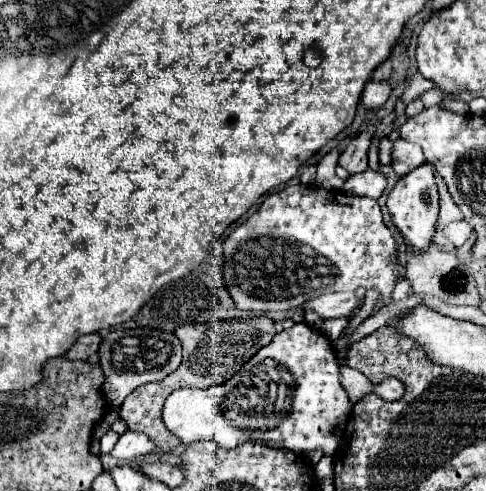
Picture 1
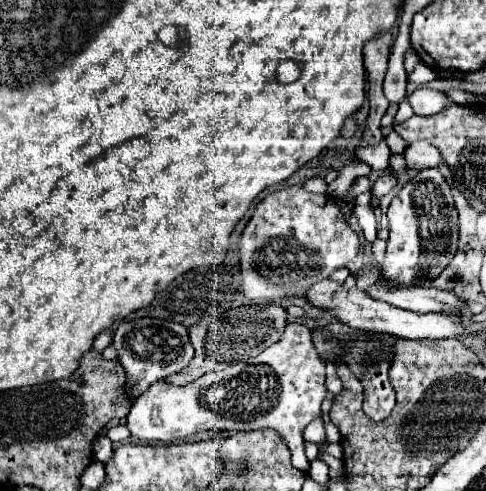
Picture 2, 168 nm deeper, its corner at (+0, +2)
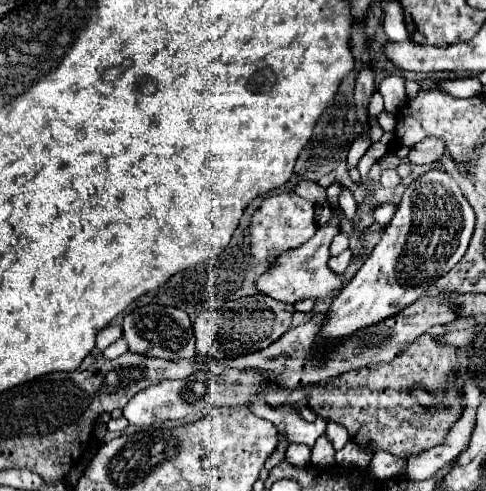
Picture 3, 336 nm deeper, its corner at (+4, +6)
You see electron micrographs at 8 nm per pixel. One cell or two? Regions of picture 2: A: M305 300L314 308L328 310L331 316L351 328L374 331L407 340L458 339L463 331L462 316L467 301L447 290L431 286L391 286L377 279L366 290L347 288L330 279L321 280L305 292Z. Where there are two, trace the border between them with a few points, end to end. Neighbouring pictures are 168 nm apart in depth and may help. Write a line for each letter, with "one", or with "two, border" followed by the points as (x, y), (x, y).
A: two, border (365, 290), (370, 297), (416, 313), (441, 312), (458, 314), (461, 317)

